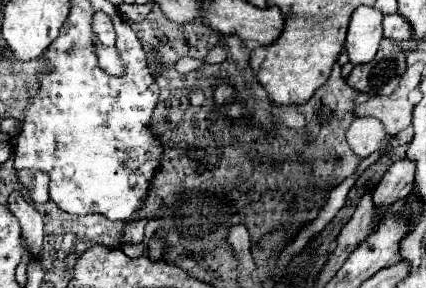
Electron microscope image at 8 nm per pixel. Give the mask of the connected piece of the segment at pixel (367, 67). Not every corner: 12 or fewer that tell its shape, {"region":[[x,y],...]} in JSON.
{"region":[[383,38],[377,56],[355,66],[347,84],[369,96],[391,94],[407,62]]}

